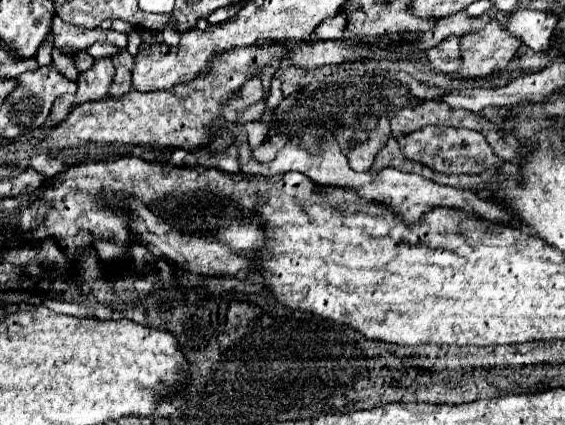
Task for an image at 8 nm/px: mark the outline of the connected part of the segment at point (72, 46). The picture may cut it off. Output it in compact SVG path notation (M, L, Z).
M56 16L56 20L52 20L50 34L54 36L54 48L62 50L64 54L76 54L96 42L110 42L118 48L126 48L126 44L128 44L126 34L120 34L116 30L102 30L102 28L84 30L84 28L62 22L58 16Z

